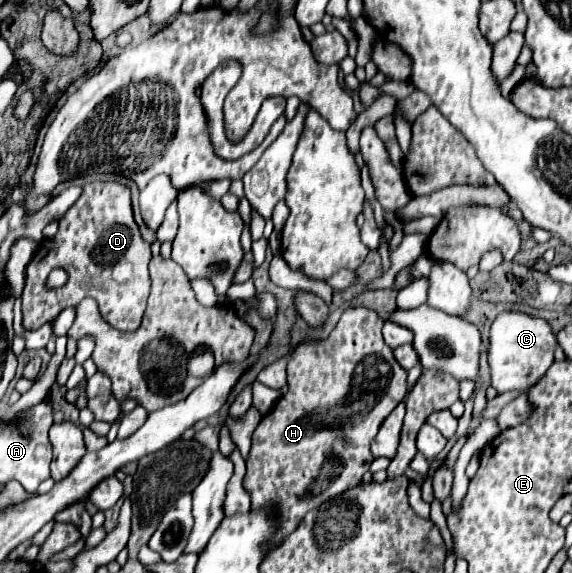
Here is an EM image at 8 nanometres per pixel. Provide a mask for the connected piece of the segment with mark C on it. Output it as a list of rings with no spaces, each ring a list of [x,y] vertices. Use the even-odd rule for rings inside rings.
[[[505,310],[491,324],[489,334],[489,366],[491,366],[491,382],[497,392],[509,390],[527,390],[533,386],[553,364],[553,348],[555,334],[547,320],[533,318],[523,312]]]

